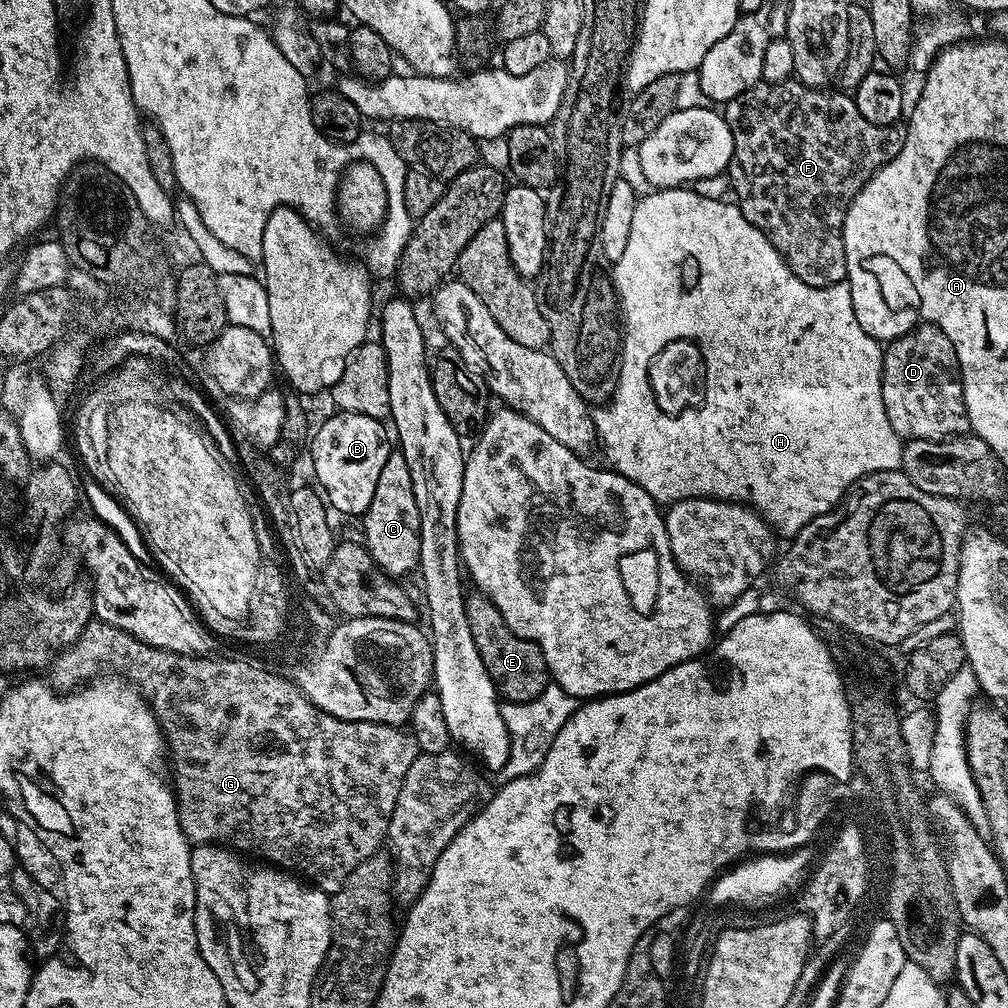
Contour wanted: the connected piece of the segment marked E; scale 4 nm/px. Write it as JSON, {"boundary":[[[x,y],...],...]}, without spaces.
{"boundary":[[[476,590],[465,599],[466,622],[470,622],[470,634],[474,634],[474,646],[478,646],[478,654],[482,654],[482,666],[486,666],[486,674],[494,682],[499,699],[510,702],[530,702],[546,690],[550,683],[550,673],[546,666],[546,658],[540,647],[510,630],[506,626],[506,618],[498,614],[498,608],[486,598],[483,592]]]}

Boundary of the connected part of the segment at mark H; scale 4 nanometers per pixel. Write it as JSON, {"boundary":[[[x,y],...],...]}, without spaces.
{"boundary":[[[644,194],[637,199],[636,220],[632,219],[630,225],[626,251],[622,258],[614,261],[610,272],[622,309],[623,336],[616,390],[612,393],[616,399],[616,452],[608,448],[602,460],[611,471],[642,486],[657,505],[676,504],[692,496],[731,500],[759,512],[773,533],[781,532],[785,538],[791,538],[800,533],[802,526],[835,508],[849,488],[866,474],[894,472],[900,468],[902,441],[894,434],[882,402],[884,348],[881,341],[858,326],[847,283],[825,288],[806,286],[806,282],[790,270],[766,234],[744,217],[739,204],[728,204],[724,198],[712,204],[715,197],[708,194],[704,200],[650,200]]]}

